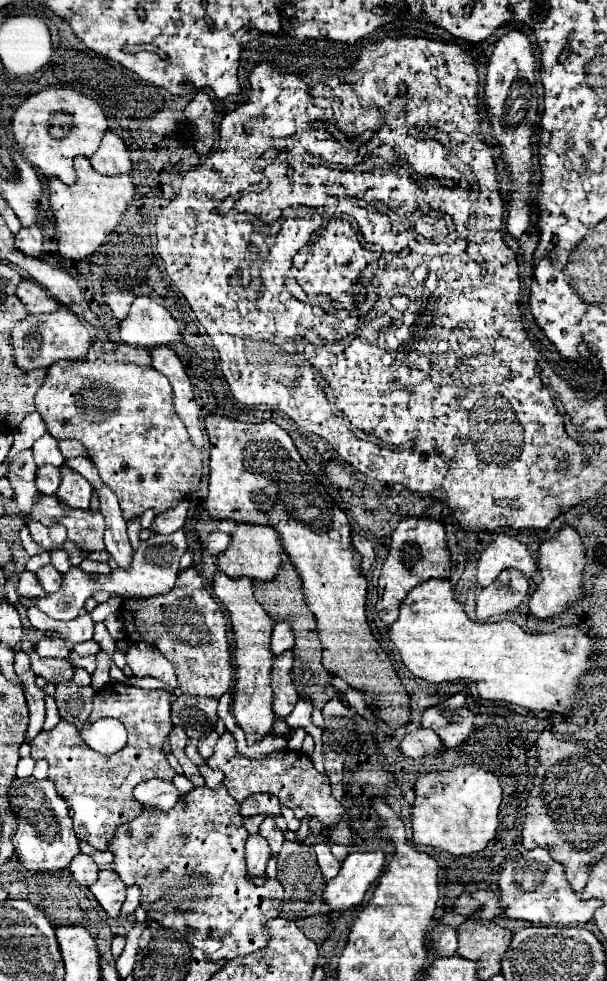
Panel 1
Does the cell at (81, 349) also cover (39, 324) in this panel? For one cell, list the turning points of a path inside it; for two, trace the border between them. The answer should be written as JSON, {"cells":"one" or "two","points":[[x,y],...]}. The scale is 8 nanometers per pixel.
{"cells":"one","points":[[50,324]]}

